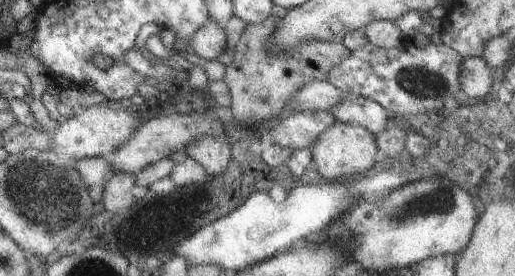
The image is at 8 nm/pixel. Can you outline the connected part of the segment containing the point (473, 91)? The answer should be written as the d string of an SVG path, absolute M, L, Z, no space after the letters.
M480 56L463 58L459 69L459 89L469 98L484 97L492 85L492 71Z

